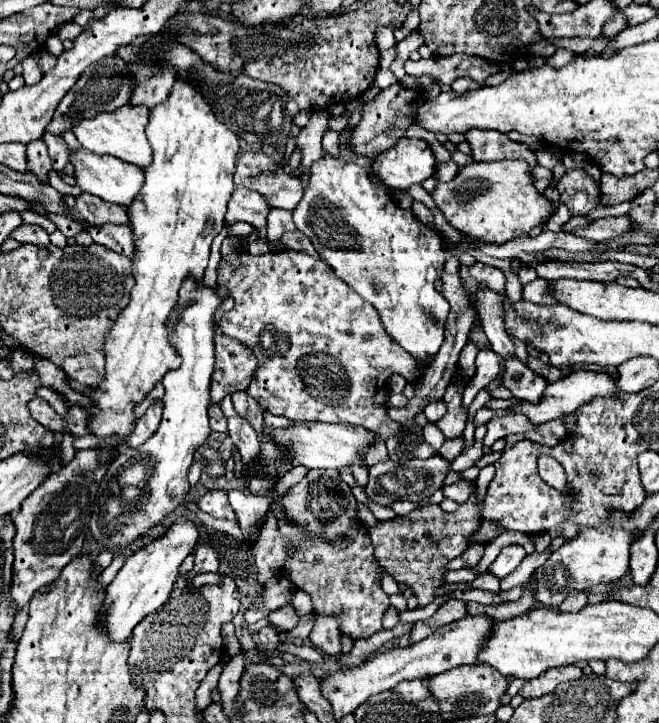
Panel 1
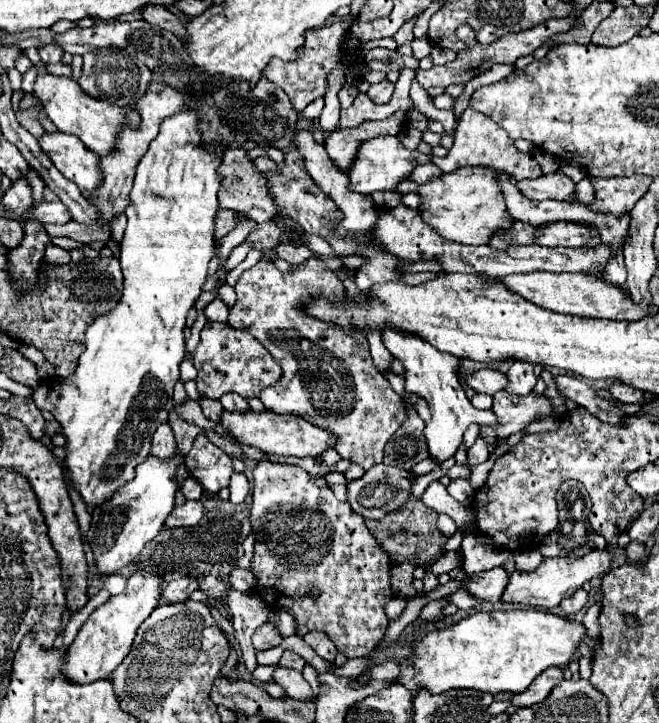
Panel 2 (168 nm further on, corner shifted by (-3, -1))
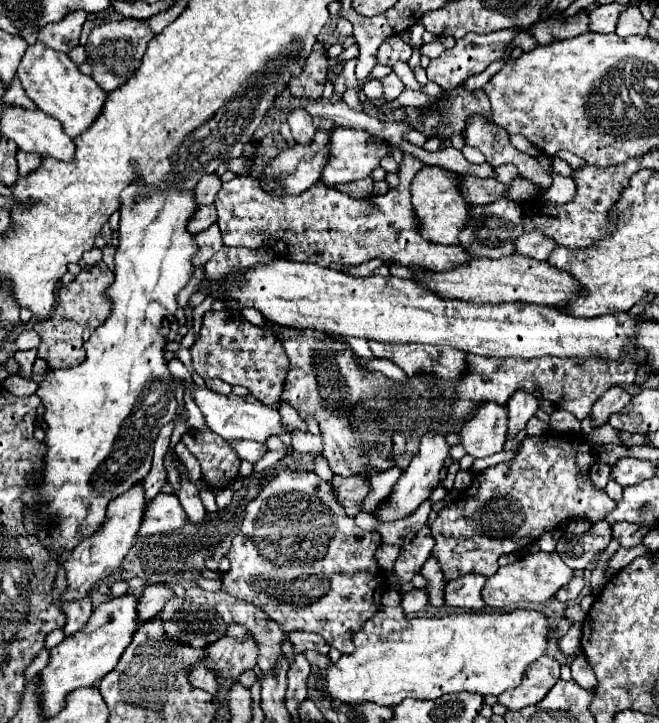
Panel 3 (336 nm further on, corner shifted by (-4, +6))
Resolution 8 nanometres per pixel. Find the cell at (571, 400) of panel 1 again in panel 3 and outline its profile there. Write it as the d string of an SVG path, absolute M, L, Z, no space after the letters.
M486 402L476 416L460 430L460 442L474 458L486 458L504 448L504 436L508 434L508 406Z

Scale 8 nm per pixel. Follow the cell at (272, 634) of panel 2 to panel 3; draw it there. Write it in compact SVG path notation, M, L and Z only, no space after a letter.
M250 632L242 640L222 636L218 642L208 646L208 658L204 660L204 666L214 668L218 674L236 680L244 670L256 666L256 656L258 644L250 636Z

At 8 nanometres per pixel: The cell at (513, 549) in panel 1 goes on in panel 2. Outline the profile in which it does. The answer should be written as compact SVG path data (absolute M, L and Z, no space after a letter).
M495 567L491 571L481 571L481 573L467 575L463 579L461 587L465 591L469 591L479 601L497 603L497 601L501 601L505 585L507 585L507 571L503 567Z

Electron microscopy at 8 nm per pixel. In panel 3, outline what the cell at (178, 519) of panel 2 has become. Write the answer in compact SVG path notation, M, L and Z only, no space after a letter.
M158 494L144 514L144 524L140 526L140 534L166 534L184 524L188 524L188 516L180 506L178 498L172 494Z

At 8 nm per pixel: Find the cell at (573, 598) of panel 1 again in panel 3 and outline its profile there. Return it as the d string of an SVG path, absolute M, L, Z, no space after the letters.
M572 578L570 584L566 584L564 588L558 590L556 598L558 598L560 602L574 602L574 600L580 596L582 588L584 588L584 578Z

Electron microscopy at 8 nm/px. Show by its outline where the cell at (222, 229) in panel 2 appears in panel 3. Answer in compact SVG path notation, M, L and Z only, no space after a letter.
M200 206L200 212L196 212L188 224L188 230L198 234L204 228L212 226L216 222L216 206Z

